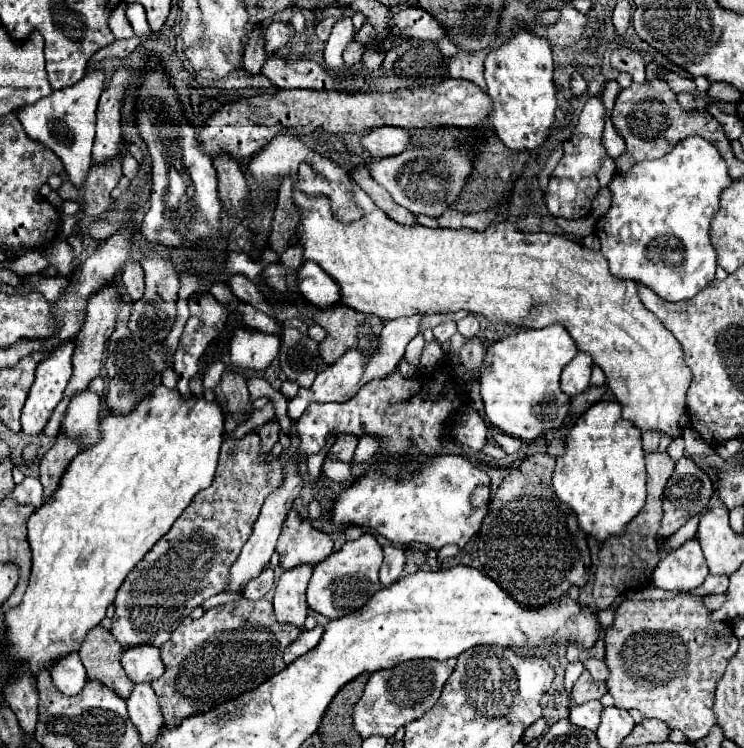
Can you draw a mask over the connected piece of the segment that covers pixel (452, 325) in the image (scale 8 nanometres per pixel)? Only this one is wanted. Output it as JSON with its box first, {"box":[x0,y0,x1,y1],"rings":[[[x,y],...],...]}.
{"box":[432,322,456,342],"rings":[[[444,322],[444,324],[436,326],[432,332],[434,332],[434,338],[438,342],[446,342],[456,332],[456,322]]]}

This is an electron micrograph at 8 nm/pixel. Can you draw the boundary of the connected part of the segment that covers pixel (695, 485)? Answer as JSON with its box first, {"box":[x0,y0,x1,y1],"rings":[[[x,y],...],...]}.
{"box":[658,458,714,538],"rings":[[[682,458],[676,464],[674,474],[670,476],[664,490],[664,518],[658,530],[658,538],[672,536],[692,516],[700,514],[708,506],[712,494],[714,488],[710,478],[700,472],[692,460]]]}

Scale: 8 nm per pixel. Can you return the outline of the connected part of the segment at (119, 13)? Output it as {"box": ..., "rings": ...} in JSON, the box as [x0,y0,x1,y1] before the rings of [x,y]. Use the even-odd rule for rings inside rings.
{"box":[110,4,134,38],"rings":[[[120,4],[118,8],[112,10],[112,14],[110,14],[110,30],[112,30],[114,38],[130,38],[130,36],[134,36],[132,26],[126,20],[126,14],[124,14],[124,4]]]}

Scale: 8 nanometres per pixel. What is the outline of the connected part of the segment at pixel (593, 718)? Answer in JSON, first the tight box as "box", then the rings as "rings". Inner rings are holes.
{"box":[570,700,604,732],"rings":[[[592,700],[592,702],[580,704],[580,706],[572,706],[570,708],[570,720],[576,726],[594,732],[598,728],[598,724],[600,724],[602,710],[604,710],[604,706],[600,704],[600,700]]]}

